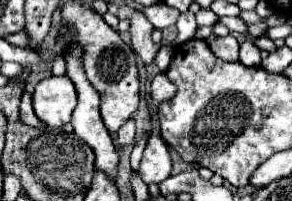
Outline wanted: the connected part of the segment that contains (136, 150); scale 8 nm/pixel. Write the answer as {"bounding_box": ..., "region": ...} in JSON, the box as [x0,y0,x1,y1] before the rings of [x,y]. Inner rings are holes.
{"bounding_box":[131,135,147,171],"region":[[[143,135],[143,137],[135,143],[135,147],[133,147],[133,153],[131,153],[131,169],[133,169],[133,171],[139,169],[141,155],[143,155],[143,149],[145,149],[145,145],[147,145],[147,139],[145,139],[145,137],[147,137],[147,135]]]}

